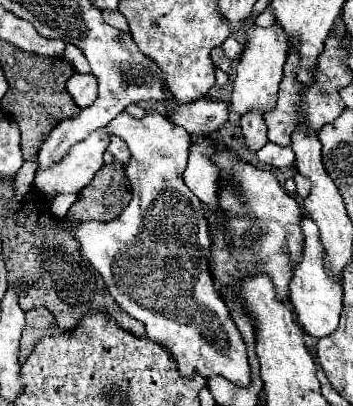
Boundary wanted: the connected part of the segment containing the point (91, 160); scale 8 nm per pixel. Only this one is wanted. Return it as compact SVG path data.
M123 111L113 119L113 123L99 129L97 137L89 135L85 141L73 145L73 149L55 165L55 195L81 191L93 179L93 175L103 165L103 149L107 147L109 133L121 137L129 145L131 159L123 165L123 173L131 183L133 199L125 207L125 213L121 213L111 223L99 223L99 227L73 227L71 235L79 241L81 257L101 273L117 305L137 321L145 323L147 337L171 353L181 377L201 375L209 379L221 375L231 383L245 387L251 381L245 343L235 323L231 321L229 309L217 293L207 267L211 239L203 205L183 181L183 171L187 169L187 157L191 149L191 135L169 121L171 119L167 115L157 111L147 111L141 119L135 119Z

